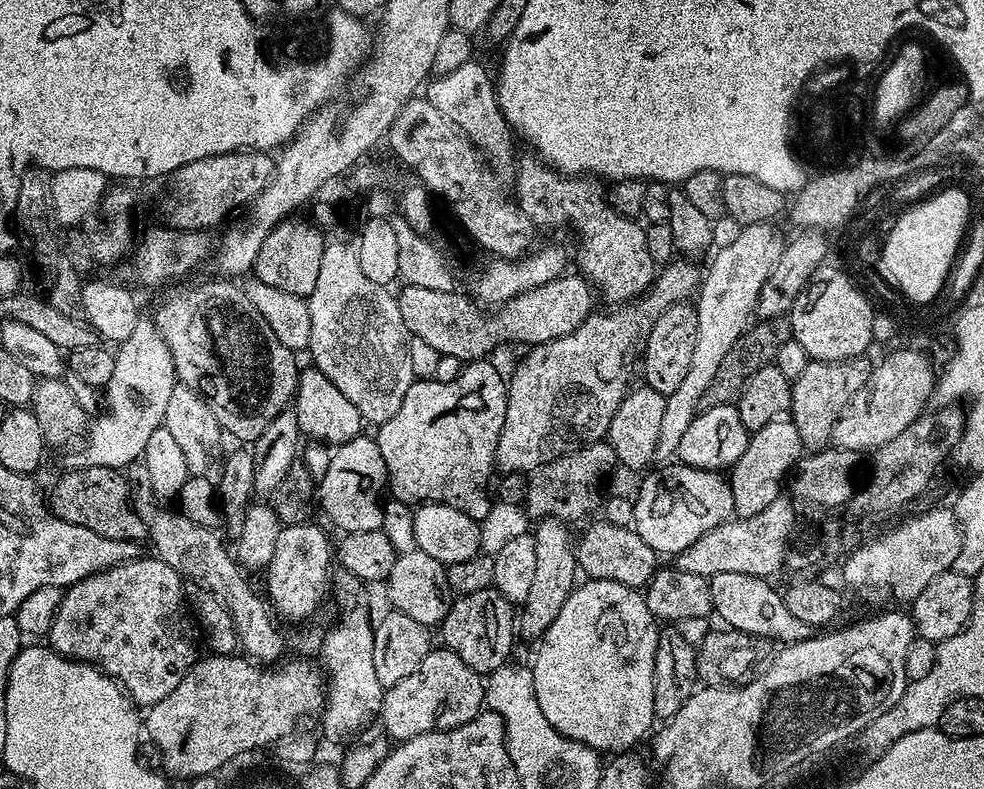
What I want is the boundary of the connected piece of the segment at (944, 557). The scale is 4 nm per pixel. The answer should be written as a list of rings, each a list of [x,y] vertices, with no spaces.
[[[928,508],[925,512],[916,512],[913,516],[905,518],[901,524],[896,524],[893,528],[885,530],[881,536],[876,536],[873,540],[865,542],[861,548],[856,548],[852,553],[847,553],[844,564],[844,580],[856,592],[874,600],[904,600],[910,602],[926,590],[926,585],[935,576],[949,571],[955,565],[958,550],[962,546],[962,534],[960,533],[960,523],[956,521],[955,511],[948,508]]]

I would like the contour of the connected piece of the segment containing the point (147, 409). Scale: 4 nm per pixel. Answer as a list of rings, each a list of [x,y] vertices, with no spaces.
[[[141,318],[131,331],[130,338],[123,340],[115,349],[115,354],[114,374],[110,374],[102,392],[104,413],[102,408],[89,423],[82,440],[83,463],[124,470],[143,457],[150,434],[163,425],[170,390],[174,390],[178,377],[164,335],[156,329],[155,319]]]

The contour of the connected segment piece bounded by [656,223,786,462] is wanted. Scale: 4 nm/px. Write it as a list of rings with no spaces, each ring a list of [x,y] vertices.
[[[771,223],[743,225],[733,244],[715,249],[716,257],[708,272],[706,268],[703,273],[694,300],[698,314],[694,354],[690,357],[690,370],[686,370],[686,378],[682,378],[682,386],[666,397],[666,411],[656,447],[657,461],[671,461],[679,453],[686,429],[690,422],[694,422],[697,412],[701,411],[700,399],[702,394],[706,394],[706,386],[710,386],[714,374],[718,374],[718,366],[722,366],[722,358],[726,358],[730,346],[734,346],[734,342],[738,342],[738,338],[753,323],[762,286],[766,278],[770,278],[770,270],[774,270],[774,262],[778,262],[786,243],[785,237],[776,236],[772,227]]]

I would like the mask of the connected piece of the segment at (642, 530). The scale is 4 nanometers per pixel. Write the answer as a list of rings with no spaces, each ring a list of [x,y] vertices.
[[[678,462],[660,468],[648,475],[638,494],[635,493],[633,527],[657,555],[675,556],[687,546],[693,545],[706,531],[733,515],[733,492],[731,483],[725,477],[723,479],[720,472],[706,471]]]

